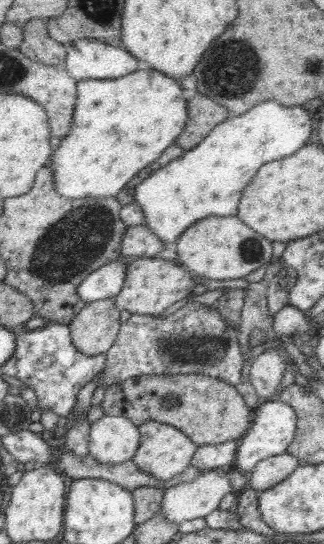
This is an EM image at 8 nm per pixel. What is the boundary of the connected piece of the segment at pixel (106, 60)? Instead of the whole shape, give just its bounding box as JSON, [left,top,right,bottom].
[63,38,148,83]

